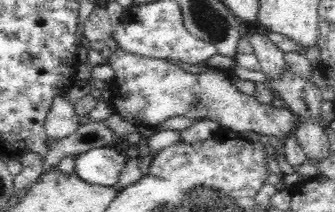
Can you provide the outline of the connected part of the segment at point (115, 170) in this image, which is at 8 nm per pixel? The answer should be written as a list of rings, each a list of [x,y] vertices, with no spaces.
[[[119,146],[92,148],[75,156],[76,176],[89,185],[116,186],[129,157]]]

